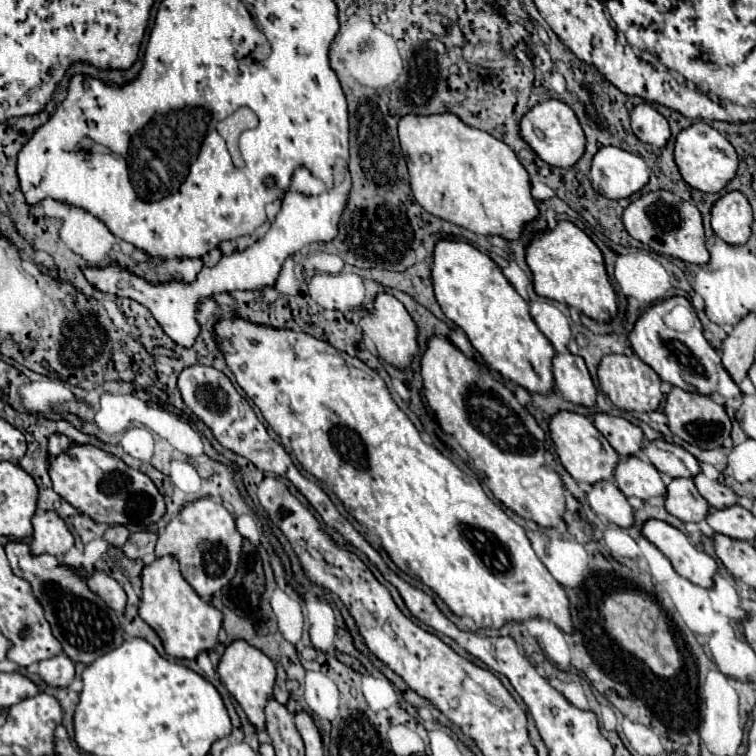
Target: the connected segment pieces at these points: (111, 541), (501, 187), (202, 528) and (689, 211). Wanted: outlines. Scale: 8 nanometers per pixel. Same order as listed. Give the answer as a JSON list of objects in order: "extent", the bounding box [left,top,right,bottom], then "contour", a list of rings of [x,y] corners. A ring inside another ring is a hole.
[{"extent":[103,526,129,548],"contour":[[[109,526],[107,532],[103,534],[103,540],[109,544],[109,546],[115,546],[115,548],[121,548],[123,542],[127,540],[129,536],[129,530],[125,526]]]},{"extent":[399,114,539,240],"contour":[[[407,114],[399,120],[399,140],[409,168],[413,196],[429,214],[449,220],[469,232],[501,236],[505,240],[521,238],[525,224],[539,216],[537,202],[531,196],[529,174],[515,152],[491,134],[463,124],[455,114]],[[447,158],[467,158],[467,170],[473,170],[473,174],[467,178],[465,192],[449,188],[449,182],[441,172],[441,168],[449,166]]]},{"extent":[155,498,243,598],"contour":[[[199,498],[185,506],[159,536],[155,546],[155,556],[173,556],[179,562],[183,578],[201,598],[211,598],[221,590],[233,576],[239,564],[243,538],[235,530],[235,520],[225,506],[215,504],[211,498]]]},{"extent":[623,190,709,264],"contour":[[[667,190],[643,194],[639,200],[631,202],[623,212],[623,224],[635,240],[647,244],[661,256],[673,256],[691,264],[705,264],[709,260],[701,212],[693,204],[677,198]]]}]

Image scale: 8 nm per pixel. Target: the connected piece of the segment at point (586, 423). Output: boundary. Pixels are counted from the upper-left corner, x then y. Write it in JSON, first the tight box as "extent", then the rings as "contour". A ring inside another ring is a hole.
{"extent":[551,412,619,484],"contour":[[[559,412],[551,418],[551,438],[555,442],[557,454],[565,466],[565,470],[579,482],[595,484],[601,480],[611,480],[615,466],[619,462],[619,454],[605,440],[605,436],[593,426],[593,422],[575,412]]]}

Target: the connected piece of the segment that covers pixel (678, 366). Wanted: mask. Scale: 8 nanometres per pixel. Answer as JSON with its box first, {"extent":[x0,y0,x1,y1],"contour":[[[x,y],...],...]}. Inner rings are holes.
{"extent":[631,296,743,400],"contour":[[[675,296],[669,300],[663,300],[659,304],[653,304],[649,310],[645,310],[641,314],[641,318],[637,320],[635,328],[631,330],[631,348],[637,352],[637,356],[649,364],[663,382],[669,382],[671,386],[677,386],[681,390],[687,392],[697,392],[697,394],[705,394],[711,396],[713,392],[719,392],[725,400],[733,400],[743,396],[743,392],[739,390],[739,386],[733,382],[733,378],[727,374],[719,350],[715,350],[703,336],[703,326],[699,320],[695,320],[693,328],[687,332],[677,332],[665,326],[663,316],[667,312],[671,312],[671,308],[675,308],[677,304],[693,308],[689,304],[687,298],[683,296]]]}

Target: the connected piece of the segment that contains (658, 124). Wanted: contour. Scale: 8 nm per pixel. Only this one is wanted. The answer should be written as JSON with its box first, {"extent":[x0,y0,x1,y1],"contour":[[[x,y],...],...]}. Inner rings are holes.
{"extent":[631,104,671,148],"contour":[[[639,104],[633,108],[631,128],[643,144],[649,144],[653,148],[663,148],[671,138],[667,120],[649,104]]]}

